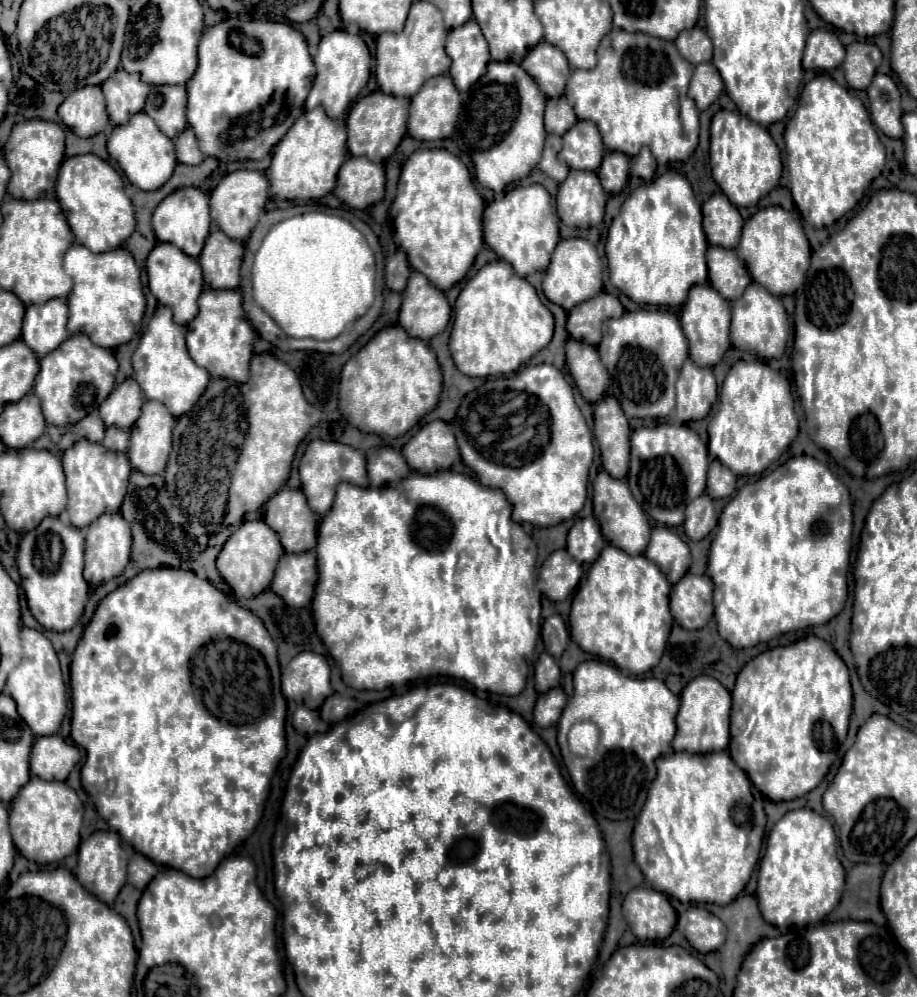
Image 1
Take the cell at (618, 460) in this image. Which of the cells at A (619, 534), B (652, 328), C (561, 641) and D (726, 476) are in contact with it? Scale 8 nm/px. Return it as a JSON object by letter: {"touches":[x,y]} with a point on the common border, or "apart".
{"A":{"touches":[611,474]},"B":{"touches":[620,405]},"C":"apart","D":"apart"}

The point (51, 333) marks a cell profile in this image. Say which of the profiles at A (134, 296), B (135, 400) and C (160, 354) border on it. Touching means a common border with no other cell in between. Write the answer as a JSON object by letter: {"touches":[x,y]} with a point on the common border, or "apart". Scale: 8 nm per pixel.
{"A":{"touches":[68,317]},"B":"apart","C":"apart"}

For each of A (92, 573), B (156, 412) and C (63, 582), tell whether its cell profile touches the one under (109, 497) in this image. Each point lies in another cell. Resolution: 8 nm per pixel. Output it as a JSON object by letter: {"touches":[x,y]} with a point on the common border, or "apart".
{"A":{"touches":[100,515]},"B":{"touches":[129,462]},"C":{"touches":[74,526]}}

